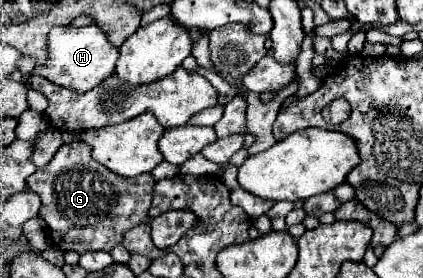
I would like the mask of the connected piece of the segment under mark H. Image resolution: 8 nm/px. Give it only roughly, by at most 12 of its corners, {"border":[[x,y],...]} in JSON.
{"border":[[97,26],[53,28],[33,74],[87,92],[115,72],[119,48]]}

